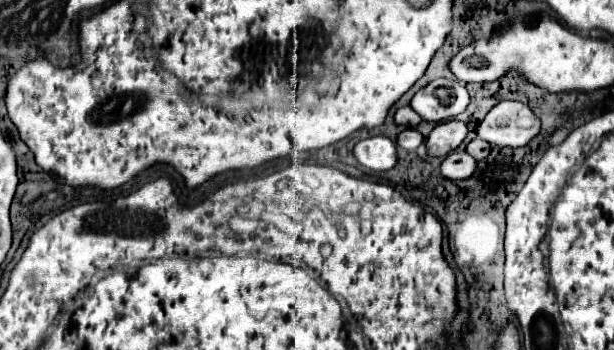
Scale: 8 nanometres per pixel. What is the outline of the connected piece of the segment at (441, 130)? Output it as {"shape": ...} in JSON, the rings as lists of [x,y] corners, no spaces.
{"shape":[[[457,119],[443,121],[435,125],[435,129],[429,133],[425,145],[427,153],[431,157],[447,157],[467,135],[467,125]]]}

